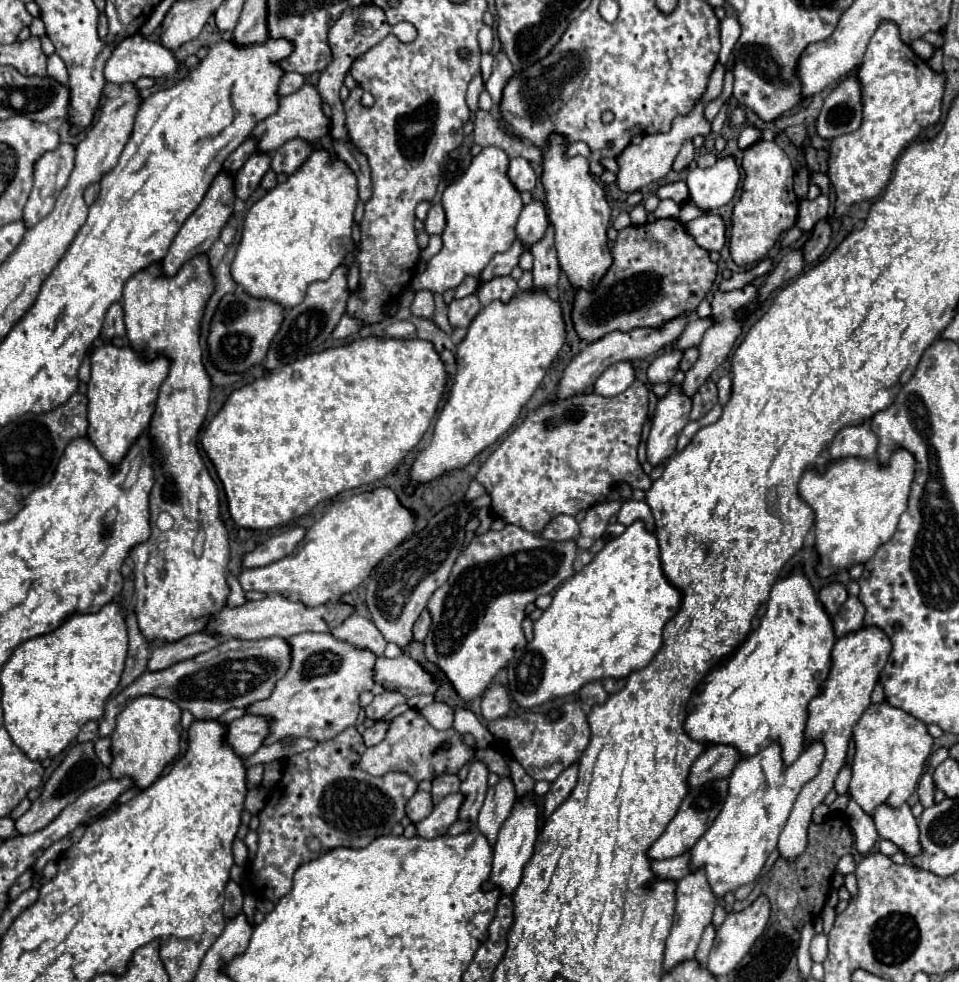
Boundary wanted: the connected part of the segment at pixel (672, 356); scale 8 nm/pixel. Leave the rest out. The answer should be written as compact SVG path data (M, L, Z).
M673 349L673 351L667 351L663 355L659 355L651 365L649 365L649 381L651 383L669 383L675 375L675 371L679 369L679 363L681 363L681 357L683 357L683 351L681 349Z

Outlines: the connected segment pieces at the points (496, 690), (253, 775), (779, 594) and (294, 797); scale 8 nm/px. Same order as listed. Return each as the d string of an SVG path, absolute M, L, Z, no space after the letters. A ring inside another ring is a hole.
M491 683L481 701L481 713L487 721L505 717L511 707L511 697L501 683Z
M253 765L247 769L247 787L255 787L261 783L263 777L263 765Z
M797 563L787 577L773 585L759 629L697 689L685 719L685 731L701 743L733 745L743 757L779 741L785 765L793 763L803 751L807 705L823 693L823 681L829 677L835 641L831 615L823 609L801 563Z
M347 727L335 739L317 743L315 749L285 761L281 789L271 791L265 809L259 813L259 849L249 867L249 885L257 897L277 905L279 897L291 891L291 879L299 865L337 847L367 847L373 839L389 835L393 825L405 817L405 805L415 795L419 783L403 771L373 777L355 769L353 765L365 749L361 733L355 727ZM311 835L321 841L321 849L315 853L305 845L305 839Z

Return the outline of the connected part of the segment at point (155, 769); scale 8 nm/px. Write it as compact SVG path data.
M151 695L135 697L119 713L115 731L111 733L111 777L129 777L133 787L141 791L151 787L159 779L161 771L179 755L181 731L181 709L173 701Z

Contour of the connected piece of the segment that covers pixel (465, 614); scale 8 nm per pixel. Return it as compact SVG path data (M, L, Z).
M505 525L501 531L487 531L475 537L457 557L449 581L441 585L433 597L429 599L429 613L433 617L431 631L425 639L425 655L429 661L437 663L449 681L453 683L459 697L471 701L503 669L513 653L525 647L523 635L523 619L525 607L533 603L543 593L553 593L563 581L573 577L573 561L577 557L577 543L575 541L547 541L535 533L523 531L517 525Z

